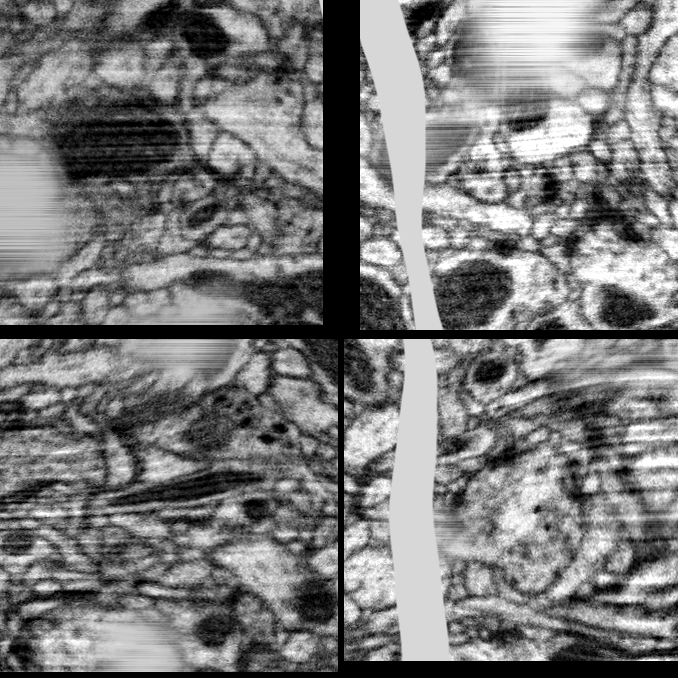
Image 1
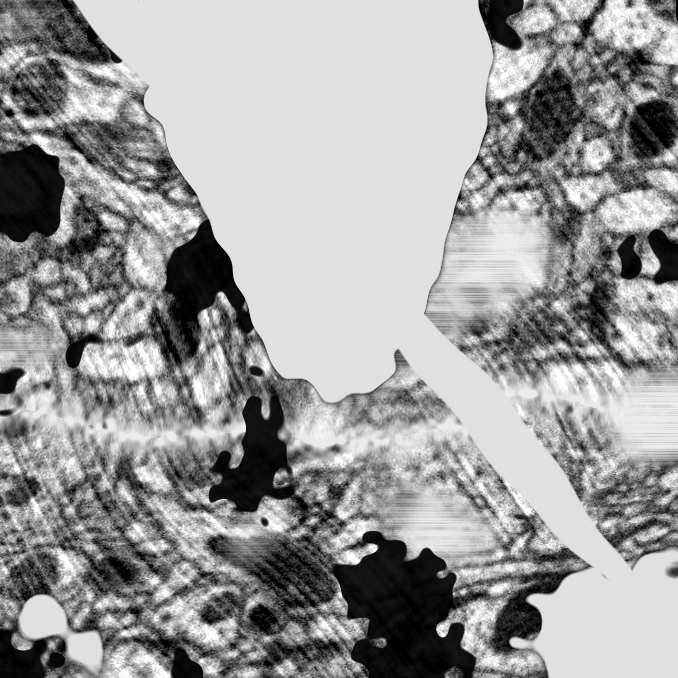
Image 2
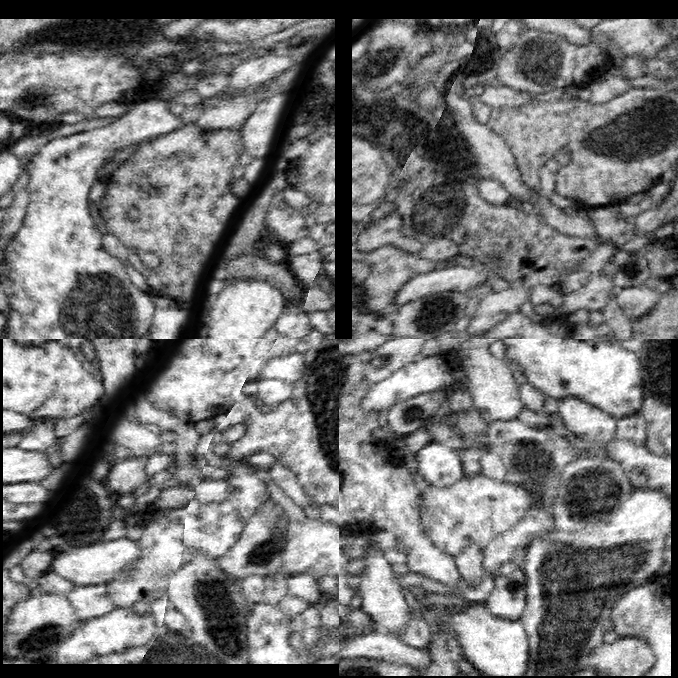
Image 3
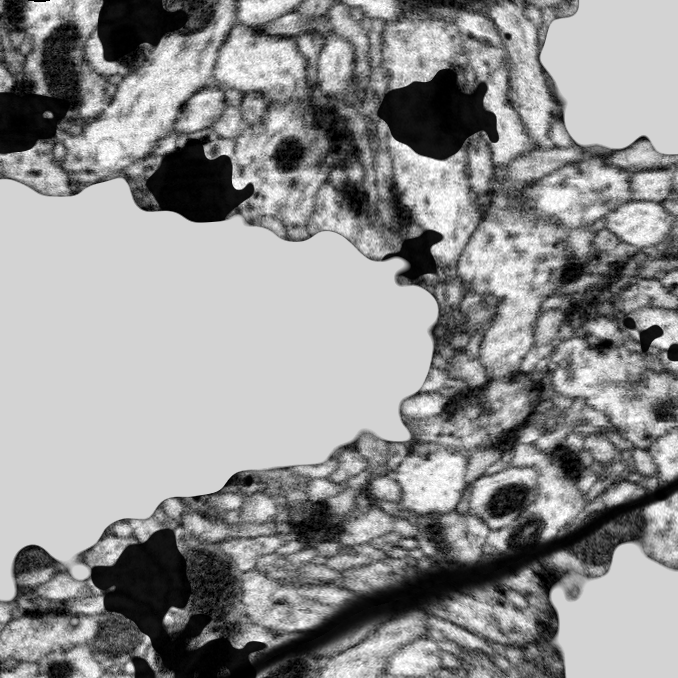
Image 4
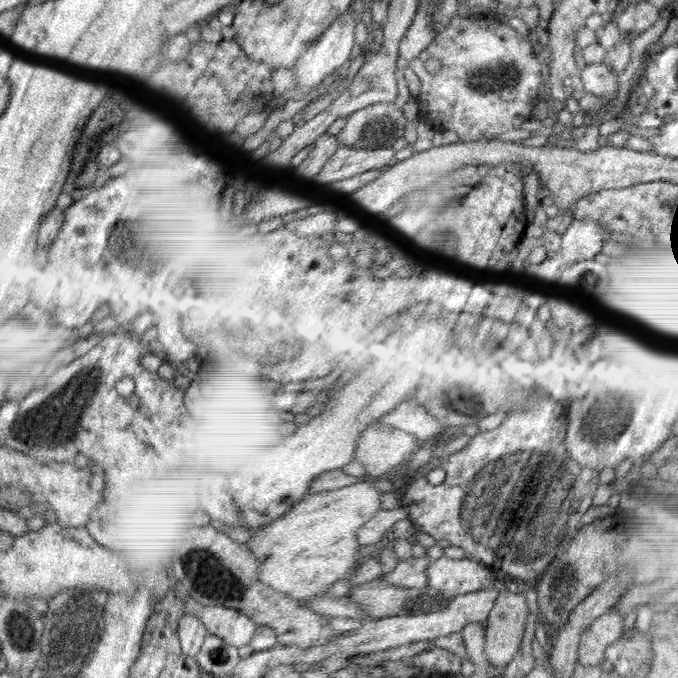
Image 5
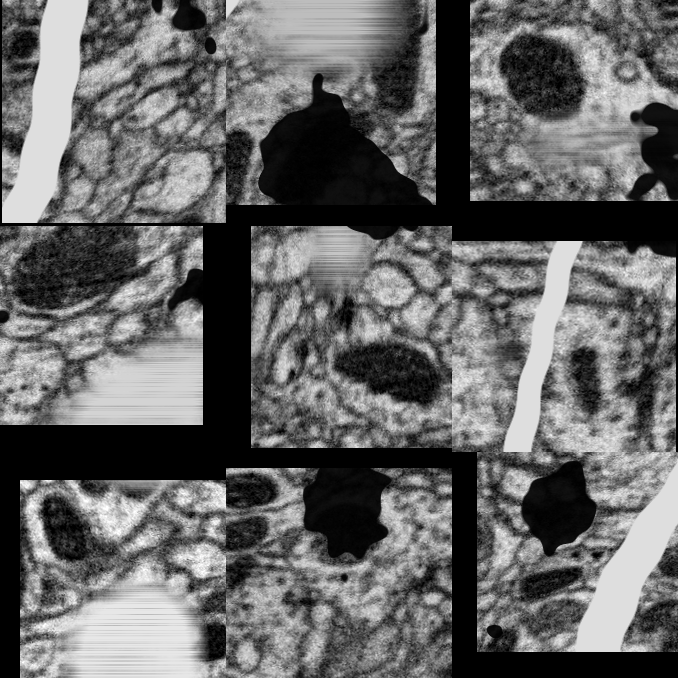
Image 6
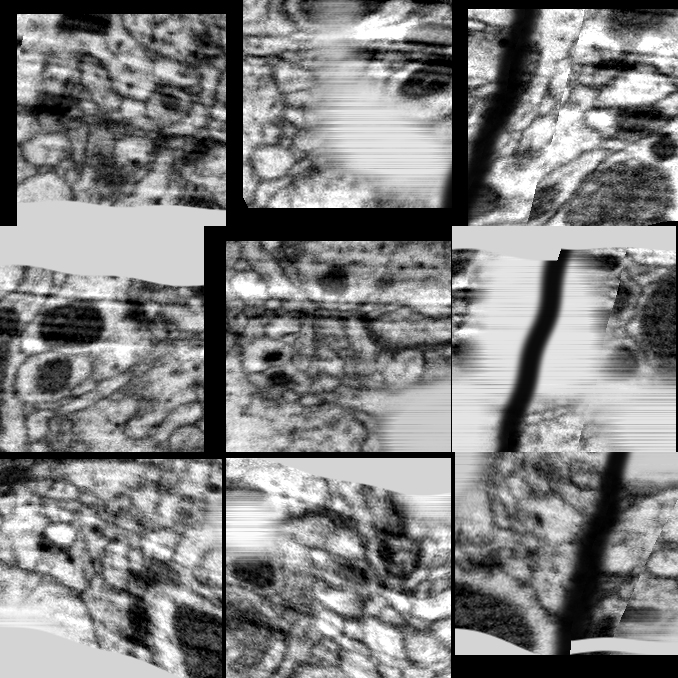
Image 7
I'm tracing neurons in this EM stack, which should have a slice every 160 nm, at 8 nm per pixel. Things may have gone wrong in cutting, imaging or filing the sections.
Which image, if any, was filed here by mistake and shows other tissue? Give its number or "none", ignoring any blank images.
5

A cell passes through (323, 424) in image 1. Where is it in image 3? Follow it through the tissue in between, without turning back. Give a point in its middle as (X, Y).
(370, 239)

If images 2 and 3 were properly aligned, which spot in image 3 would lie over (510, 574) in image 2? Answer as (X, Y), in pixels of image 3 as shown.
(97, 126)

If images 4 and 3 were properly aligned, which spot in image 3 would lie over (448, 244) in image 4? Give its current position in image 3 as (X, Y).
(271, 497)

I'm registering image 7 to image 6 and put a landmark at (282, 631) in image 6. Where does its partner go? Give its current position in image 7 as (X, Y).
(330, 257)

